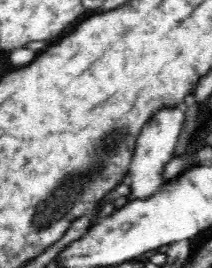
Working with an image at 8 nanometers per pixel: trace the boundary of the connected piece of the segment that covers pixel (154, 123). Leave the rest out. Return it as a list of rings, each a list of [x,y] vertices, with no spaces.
[[[171,106],[170,108],[161,108],[158,112],[155,112],[155,115],[142,127],[142,132],[136,139],[129,172],[126,174],[131,179],[130,189],[132,189],[127,201],[147,199],[165,183],[165,165],[174,158],[173,151],[175,151],[179,133],[183,129],[183,121],[185,121],[183,106]]]

